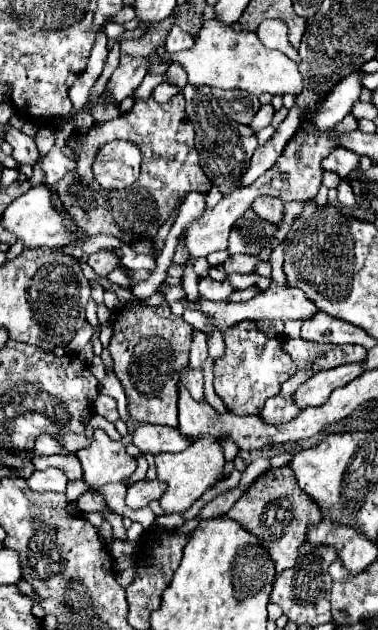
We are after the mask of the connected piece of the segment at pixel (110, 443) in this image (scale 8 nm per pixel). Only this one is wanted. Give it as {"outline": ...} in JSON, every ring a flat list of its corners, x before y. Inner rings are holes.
{"outline":[[103,430,93,432,93,440,87,448,77,452,77,458,85,472,85,482,91,486,103,486,109,482,123,482,129,478,137,462,125,452,123,442,111,440]]}

